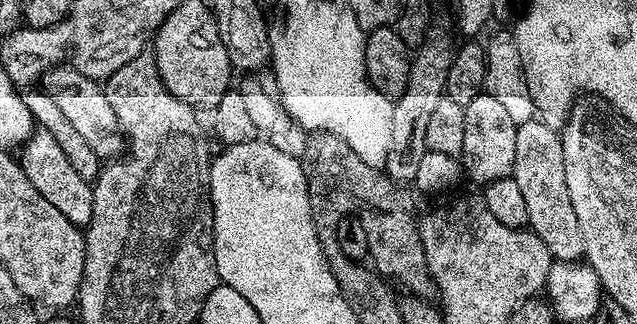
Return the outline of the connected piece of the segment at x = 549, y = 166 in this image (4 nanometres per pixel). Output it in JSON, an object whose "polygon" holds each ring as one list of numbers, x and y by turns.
{"polygon":[[535,118,518,125,516,130,516,162,513,178,524,193,524,202,528,206,529,231,535,232,548,246,554,260,581,261,585,257,584,234,580,231,580,221,576,218,576,210,572,210,572,198,568,198,568,181,564,179,564,150,561,135,549,128,541,118]]}

